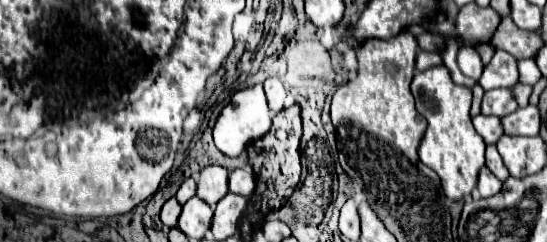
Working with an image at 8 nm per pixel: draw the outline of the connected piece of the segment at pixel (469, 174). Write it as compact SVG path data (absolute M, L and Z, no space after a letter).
M444 65L420 71L412 79L412 95L416 99L416 109L426 117L428 129L420 143L420 161L434 169L442 181L444 195L450 199L462 199L470 195L476 187L476 173L484 165L484 139L476 133L470 119L472 89L456 85L450 77L450 71Z

